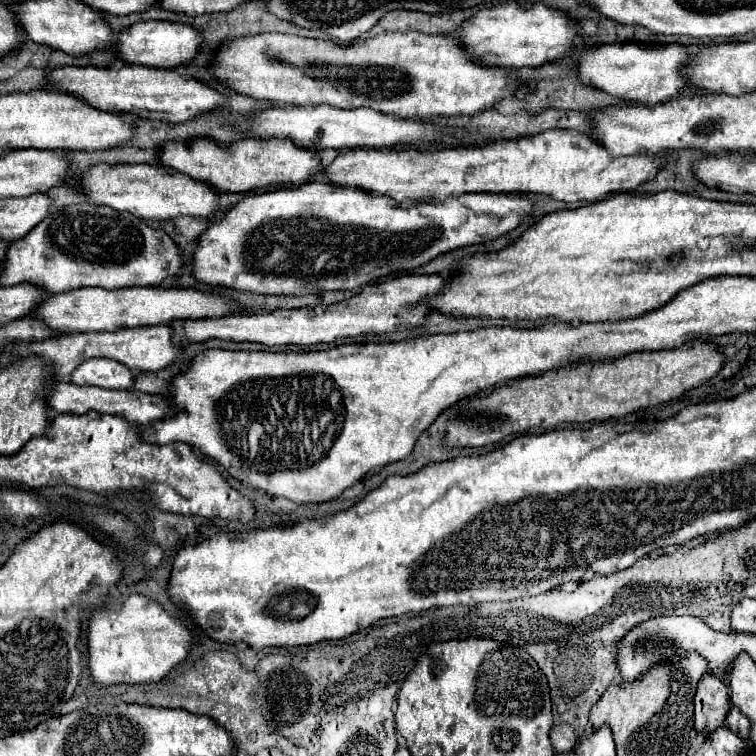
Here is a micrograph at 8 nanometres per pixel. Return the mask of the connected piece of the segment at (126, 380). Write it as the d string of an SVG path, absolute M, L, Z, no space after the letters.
M85 360L77 372L71 374L73 384L77 386L97 386L107 390L129 390L135 382L135 374L125 368L125 364L117 364L117 360Z

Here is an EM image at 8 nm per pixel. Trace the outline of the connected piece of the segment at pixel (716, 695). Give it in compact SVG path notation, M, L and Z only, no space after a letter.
M703 676L695 694L695 730L709 736L713 728L721 728L731 710L729 688L721 678Z

